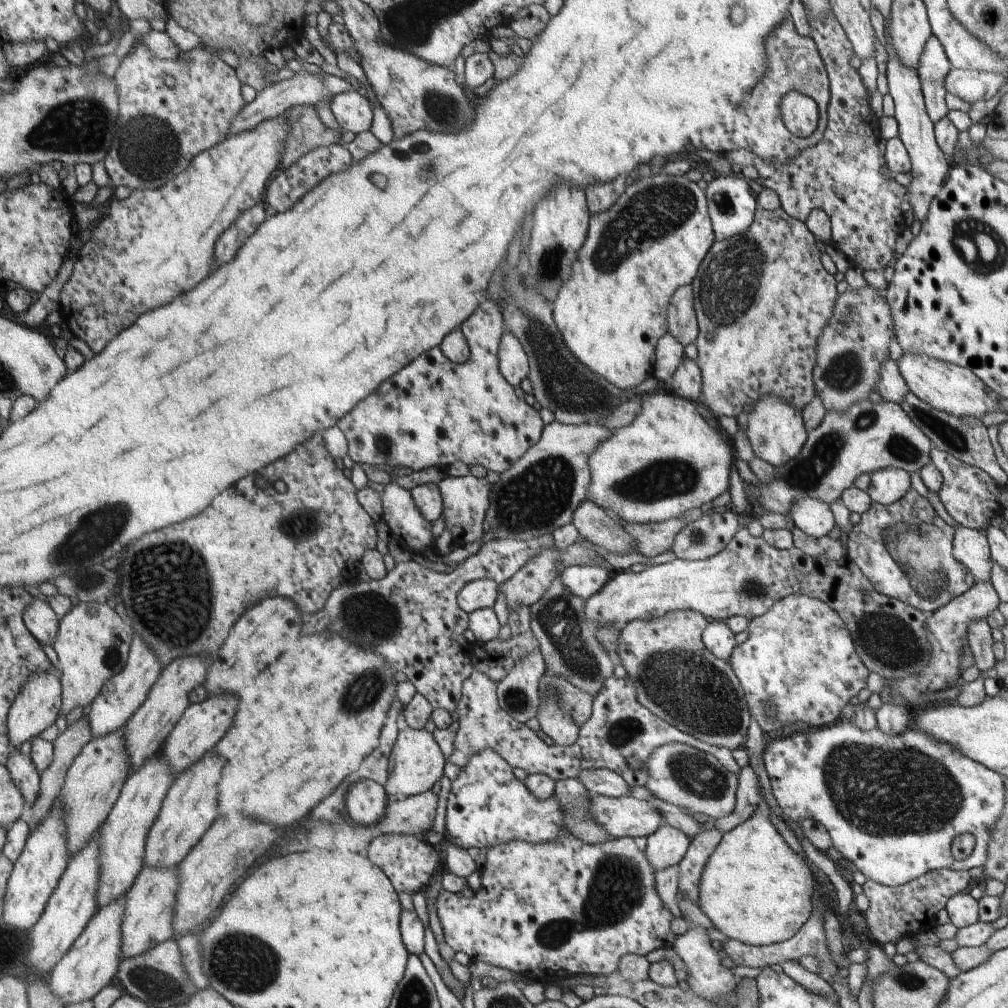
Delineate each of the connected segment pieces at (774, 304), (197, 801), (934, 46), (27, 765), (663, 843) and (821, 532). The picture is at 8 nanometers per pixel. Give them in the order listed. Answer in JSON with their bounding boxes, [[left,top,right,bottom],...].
[[691,207,837,419],[144,752,226,868],[917,36,952,124],[6,751,41,806],[646,823,691,873],[789,496,835,538]]

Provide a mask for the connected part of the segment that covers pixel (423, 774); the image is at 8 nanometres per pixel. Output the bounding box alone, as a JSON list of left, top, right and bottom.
[384,726,444,798]

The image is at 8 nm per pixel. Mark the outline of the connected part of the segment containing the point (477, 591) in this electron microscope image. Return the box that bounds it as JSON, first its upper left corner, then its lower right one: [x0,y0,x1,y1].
[457,578,498,614]

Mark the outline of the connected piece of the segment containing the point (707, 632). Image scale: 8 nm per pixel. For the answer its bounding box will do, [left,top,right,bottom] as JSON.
[702,620,737,661]

